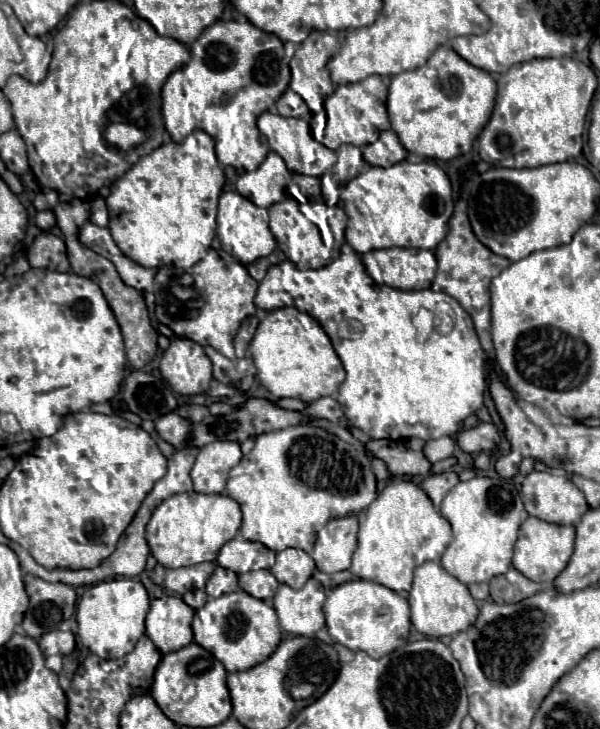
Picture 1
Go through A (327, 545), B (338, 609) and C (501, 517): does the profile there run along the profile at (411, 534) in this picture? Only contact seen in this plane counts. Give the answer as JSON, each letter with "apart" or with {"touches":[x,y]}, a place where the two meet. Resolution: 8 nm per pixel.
{"A":{"touches":[354,550]},"B":{"touches":[376,582]},"C":{"touches":[450,527]}}

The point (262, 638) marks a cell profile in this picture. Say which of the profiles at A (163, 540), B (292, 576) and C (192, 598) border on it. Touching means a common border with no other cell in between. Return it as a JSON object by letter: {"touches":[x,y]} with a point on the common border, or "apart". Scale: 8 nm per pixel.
{"A":"apart","B":"apart","C":{"touches":[203,605]}}

